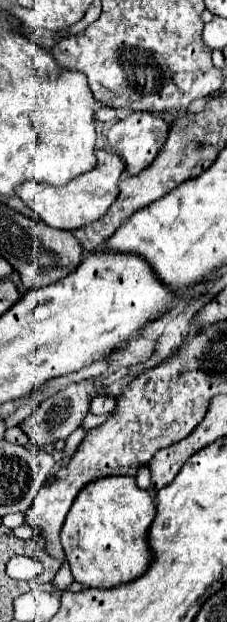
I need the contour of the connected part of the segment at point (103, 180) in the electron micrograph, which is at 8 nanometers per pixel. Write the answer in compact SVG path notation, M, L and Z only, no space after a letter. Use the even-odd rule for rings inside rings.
M96 151L98 157L98 165L72 179L70 183L66 183L64 187L52 187L46 183L36 183L36 181L26 181L20 187L16 187L16 195L30 205L36 215L52 229L62 229L62 231L76 231L80 227L86 227L94 221L98 221L108 207L118 199L120 191L118 191L118 181L124 173L124 161L118 155L110 155L106 151Z

